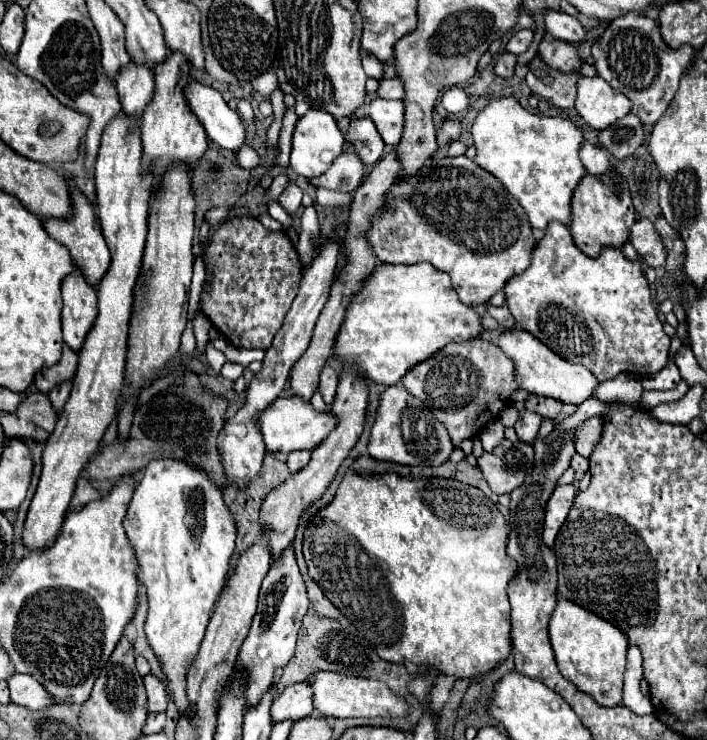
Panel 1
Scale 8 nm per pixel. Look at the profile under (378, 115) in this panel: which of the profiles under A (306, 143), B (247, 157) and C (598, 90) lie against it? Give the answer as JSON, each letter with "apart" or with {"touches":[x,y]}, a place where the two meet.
{"A":"apart","B":"apart","C":"apart"}

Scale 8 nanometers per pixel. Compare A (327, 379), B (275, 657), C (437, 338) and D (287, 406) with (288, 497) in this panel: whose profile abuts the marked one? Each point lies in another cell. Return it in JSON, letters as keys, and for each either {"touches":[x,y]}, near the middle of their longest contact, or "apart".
{"A":{"touches":[336,390]},"B":{"touches":[283,549]},"C":{"touches":[363,375]},"D":{"touches":[331,430]}}

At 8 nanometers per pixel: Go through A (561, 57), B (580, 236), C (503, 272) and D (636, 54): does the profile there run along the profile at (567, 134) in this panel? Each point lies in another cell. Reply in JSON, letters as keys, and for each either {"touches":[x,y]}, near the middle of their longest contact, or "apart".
{"A":"apart","B":{"touches":[572,197]},"C":{"touches":[507,189]},"D":"apart"}

